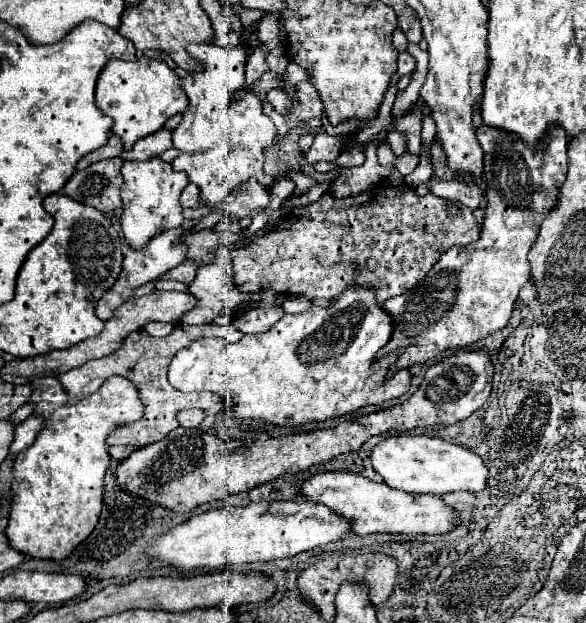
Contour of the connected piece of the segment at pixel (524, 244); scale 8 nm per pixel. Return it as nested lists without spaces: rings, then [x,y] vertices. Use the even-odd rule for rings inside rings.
[[[480,126],[476,134],[484,150],[488,184],[488,206],[484,210],[480,240],[464,248],[450,248],[416,288],[382,304],[384,312],[392,316],[394,326],[384,352],[400,352],[388,376],[414,364],[432,362],[446,350],[468,348],[488,334],[502,330],[510,320],[520,288],[530,280],[526,254],[536,242],[542,220],[556,206],[558,188],[566,180],[566,132],[552,128],[548,134],[550,142],[542,152],[532,152],[518,136],[496,128]]]

